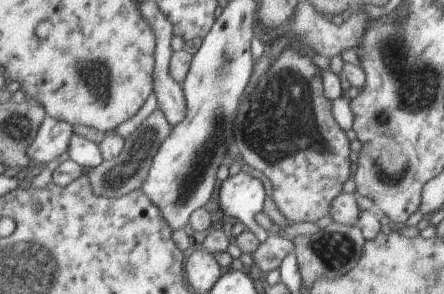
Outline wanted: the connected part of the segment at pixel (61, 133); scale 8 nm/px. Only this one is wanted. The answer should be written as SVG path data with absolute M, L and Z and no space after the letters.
M46 114L32 144L26 148L25 156L34 166L45 163L52 167L66 158L65 152L73 133L72 125Z

